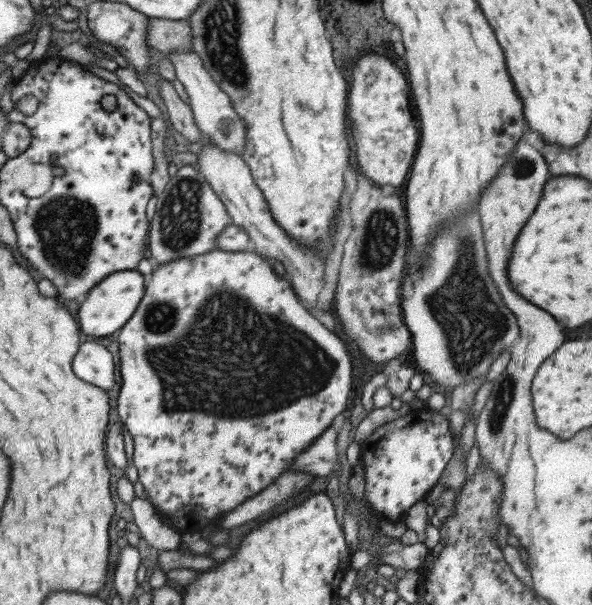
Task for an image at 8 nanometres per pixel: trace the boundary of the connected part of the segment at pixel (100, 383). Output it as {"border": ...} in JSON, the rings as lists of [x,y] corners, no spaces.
{"border":[[[91,339],[78,345],[71,360],[71,368],[77,378],[104,391],[114,384],[111,354],[99,339]]]}

